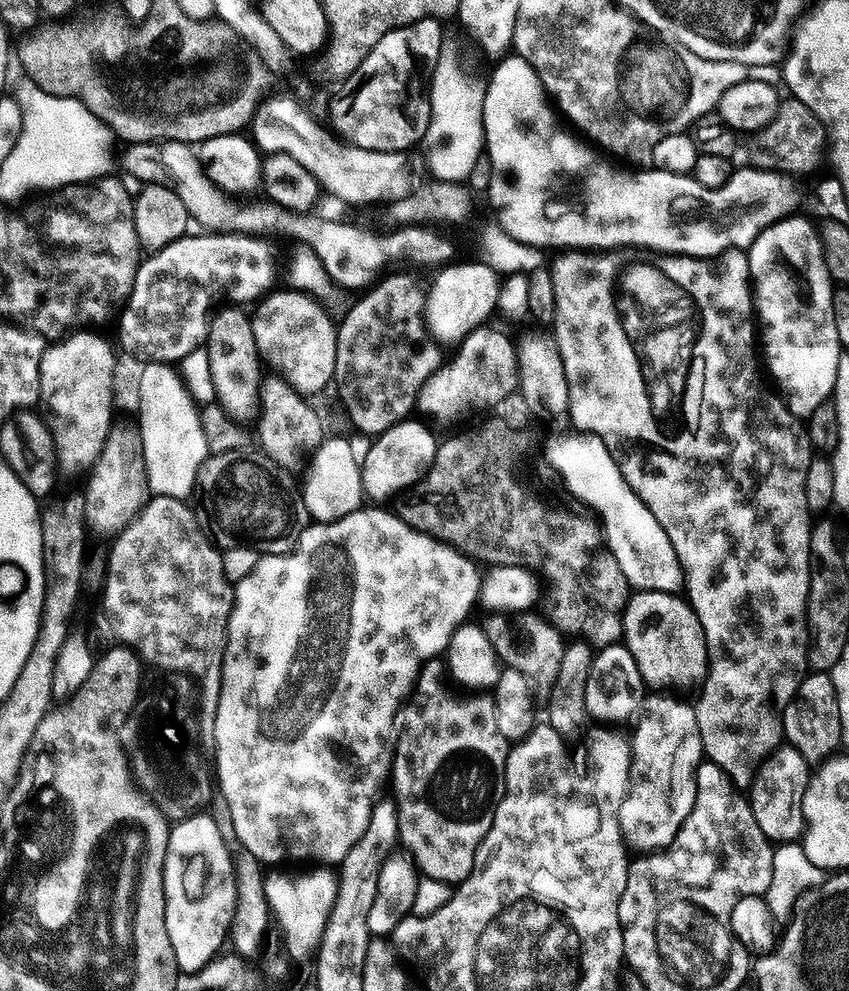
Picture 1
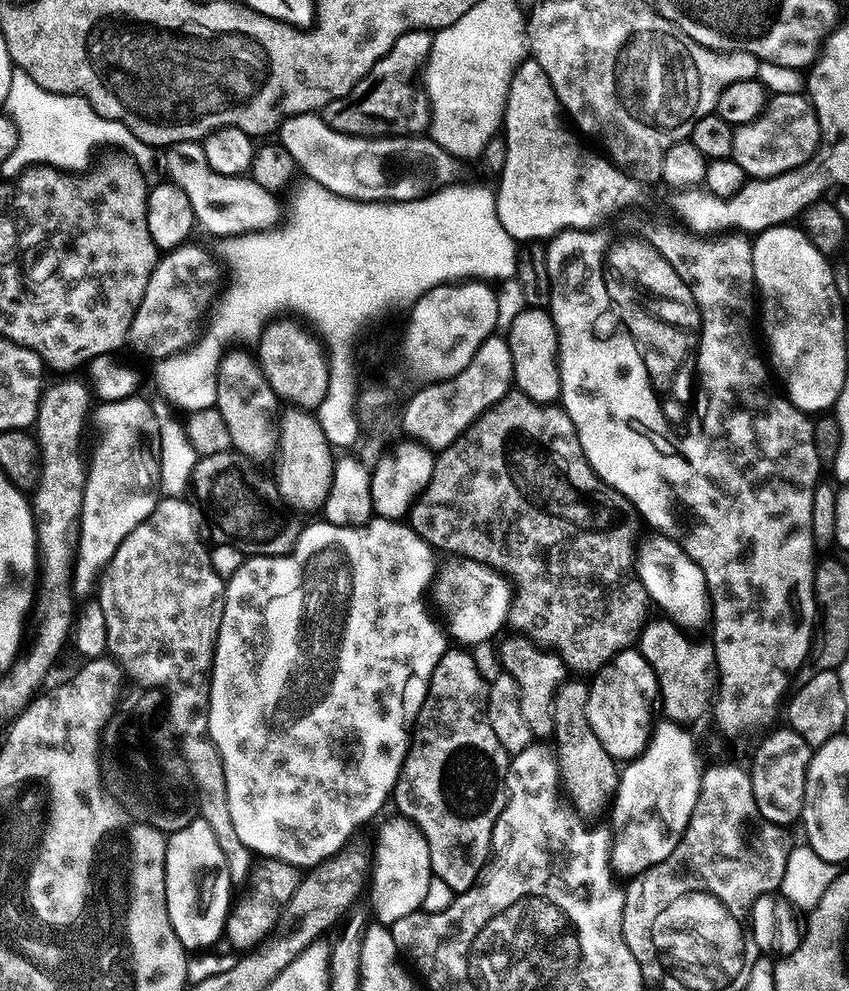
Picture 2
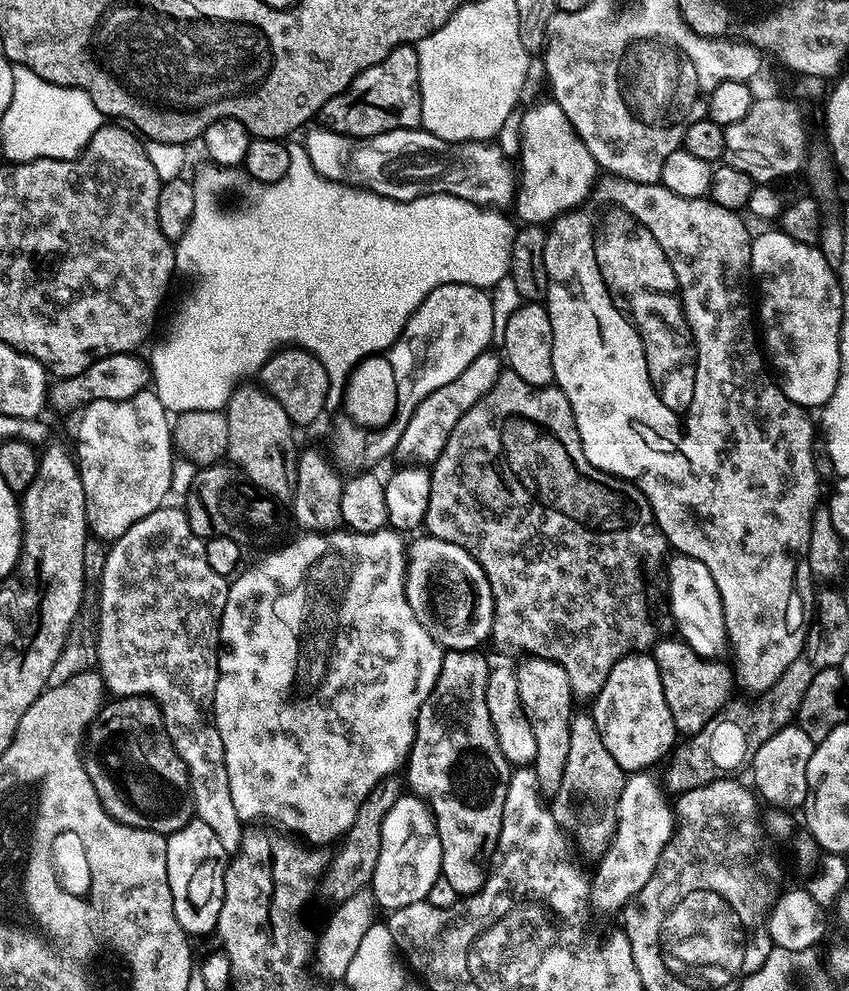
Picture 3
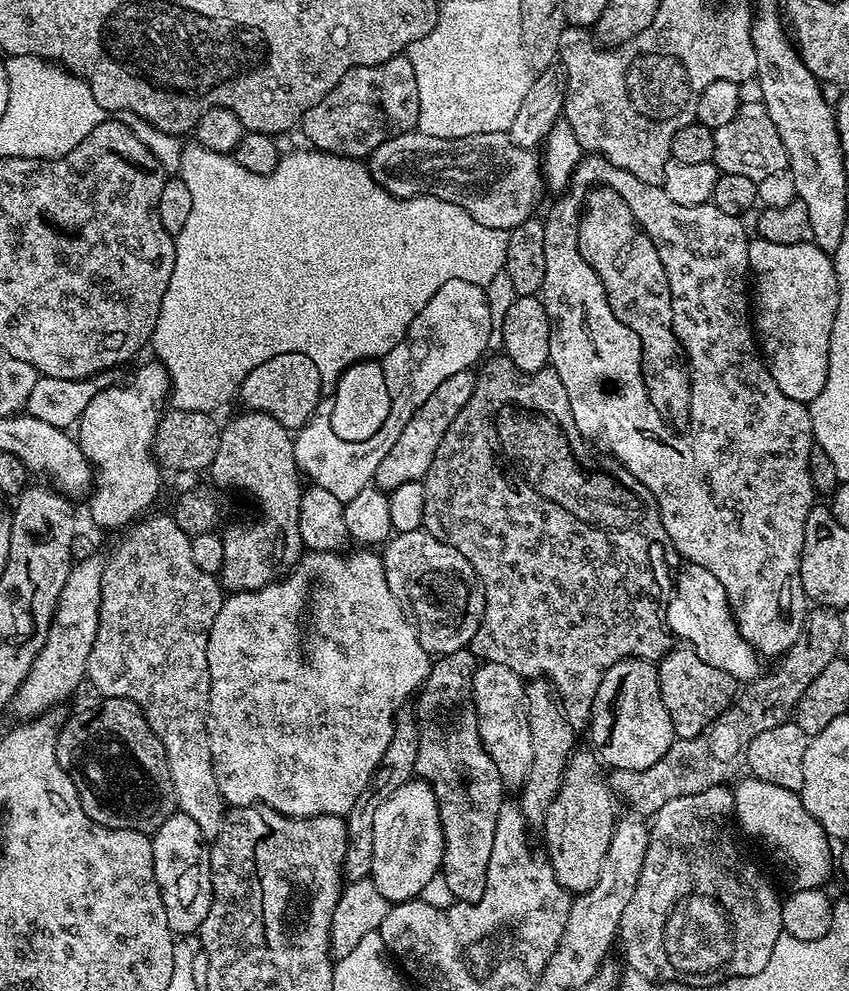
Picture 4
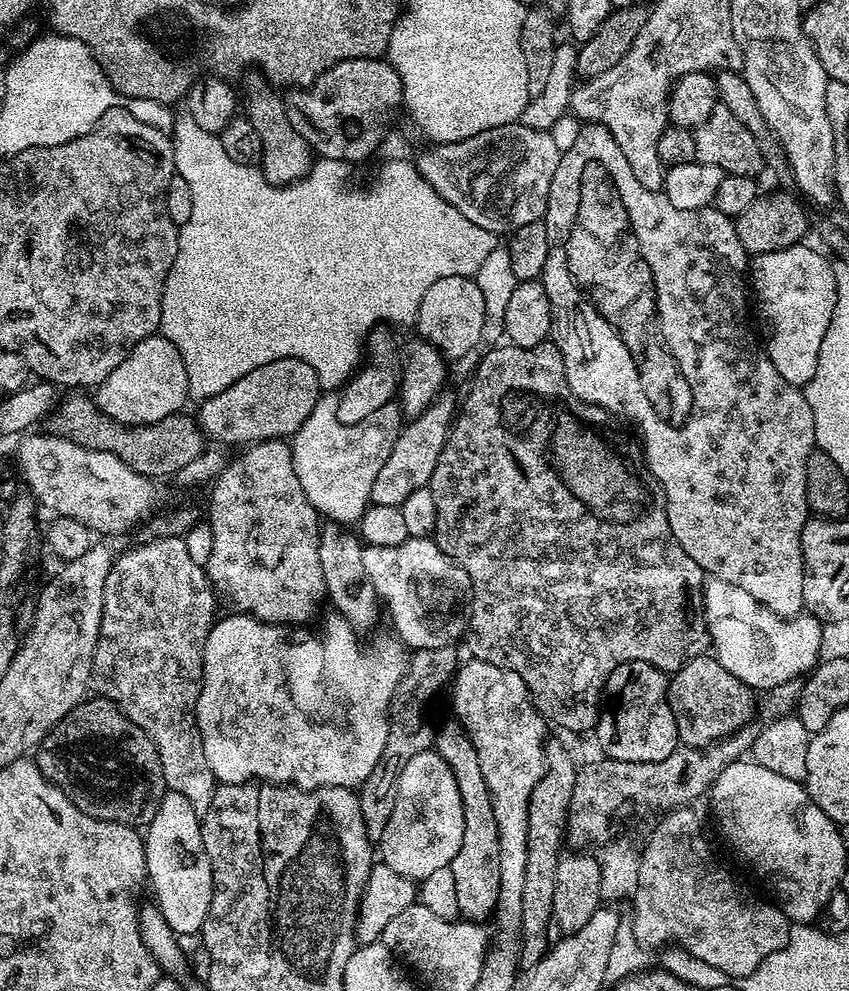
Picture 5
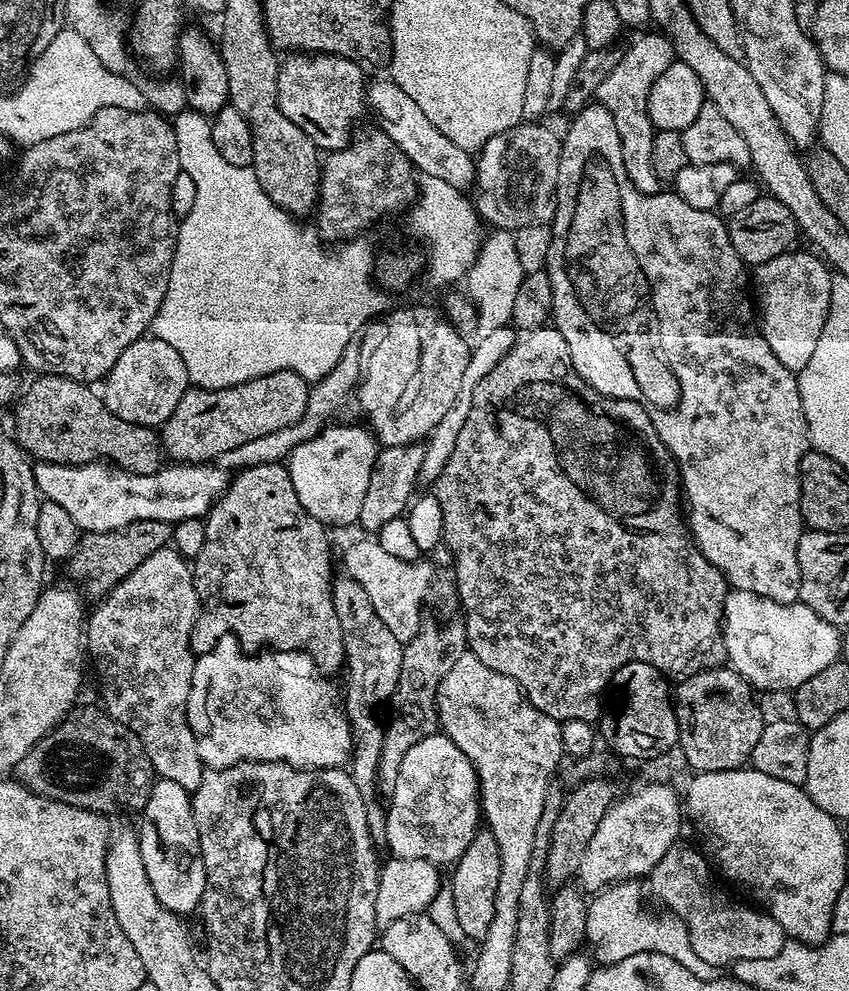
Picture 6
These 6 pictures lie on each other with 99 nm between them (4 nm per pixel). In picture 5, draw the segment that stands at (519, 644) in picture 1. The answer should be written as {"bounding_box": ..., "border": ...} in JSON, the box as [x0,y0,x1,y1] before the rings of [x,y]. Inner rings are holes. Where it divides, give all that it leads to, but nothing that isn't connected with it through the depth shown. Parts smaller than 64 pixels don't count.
{"bounding_box":[518,739,577,969],"border":[[[549,739],[544,753],[544,773],[534,786],[534,794],[530,794],[530,810],[526,826],[526,887],[522,890],[522,918],[518,929],[524,935],[518,944],[518,960],[525,969],[536,967],[550,947],[548,928],[553,927],[552,903],[554,902],[554,885],[558,879],[558,862],[562,855],[560,844],[565,841],[565,820],[570,806],[570,798],[574,789],[577,762],[559,744]]]}

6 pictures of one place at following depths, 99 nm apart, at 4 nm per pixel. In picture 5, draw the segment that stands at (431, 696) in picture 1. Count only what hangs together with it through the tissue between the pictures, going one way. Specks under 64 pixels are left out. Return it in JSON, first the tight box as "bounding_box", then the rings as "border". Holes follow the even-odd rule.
{"bounding_box":[434,722,500,921],"border":[[[458,722],[440,724],[434,741],[434,750],[450,766],[458,782],[458,794],[462,794],[464,829],[462,846],[454,854],[450,865],[454,874],[455,893],[458,898],[458,912],[465,920],[487,921],[488,915],[496,912],[498,890],[500,889],[500,847],[498,846],[498,822],[494,822],[494,806],[486,778],[482,778],[482,766],[478,754]]]}

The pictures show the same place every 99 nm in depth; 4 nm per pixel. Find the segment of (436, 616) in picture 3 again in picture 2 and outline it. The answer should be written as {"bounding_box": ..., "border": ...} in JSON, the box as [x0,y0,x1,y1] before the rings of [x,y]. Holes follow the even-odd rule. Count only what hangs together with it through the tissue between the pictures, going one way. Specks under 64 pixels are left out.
{"bounding_box":[434,559,514,646],"border":[[[465,559],[452,563],[456,564],[448,564],[445,568],[443,565],[439,569],[434,584],[434,593],[449,615],[447,635],[464,646],[480,644],[508,624],[508,608],[514,595],[513,585],[495,568],[488,568],[485,564]]]}

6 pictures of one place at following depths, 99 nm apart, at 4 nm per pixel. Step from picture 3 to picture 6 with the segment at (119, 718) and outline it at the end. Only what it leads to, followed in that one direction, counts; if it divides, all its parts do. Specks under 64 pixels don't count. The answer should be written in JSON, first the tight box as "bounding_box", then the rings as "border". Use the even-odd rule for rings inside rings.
{"bounding_box":[14,707,154,814],"border":[[[103,707],[79,708],[69,712],[48,735],[38,741],[26,758],[22,758],[22,762],[18,762],[14,770],[15,779],[40,796],[91,812],[113,814],[124,807],[143,809],[154,783],[154,769],[140,736],[109,716]]]}

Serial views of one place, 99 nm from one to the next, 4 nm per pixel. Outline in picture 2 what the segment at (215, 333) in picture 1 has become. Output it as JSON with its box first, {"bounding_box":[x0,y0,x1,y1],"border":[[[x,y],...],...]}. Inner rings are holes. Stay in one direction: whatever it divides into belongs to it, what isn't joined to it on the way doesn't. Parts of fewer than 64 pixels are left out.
{"bounding_box":[215,351,278,461],"border":[[[227,351],[220,360],[216,371],[215,407],[226,421],[230,431],[232,448],[248,456],[253,461],[260,460],[275,453],[276,432],[270,420],[270,410],[278,403],[276,392],[265,378],[259,361],[249,352]]]}

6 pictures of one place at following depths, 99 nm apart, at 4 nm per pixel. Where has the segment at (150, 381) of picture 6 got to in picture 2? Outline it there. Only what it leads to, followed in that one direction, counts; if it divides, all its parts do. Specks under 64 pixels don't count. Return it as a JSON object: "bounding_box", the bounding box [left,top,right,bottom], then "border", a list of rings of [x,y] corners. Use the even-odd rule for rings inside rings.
{"bounding_box":[71,394,158,602],"border":[[[135,394],[125,400],[106,401],[94,412],[94,424],[100,427],[100,445],[93,452],[91,449],[87,461],[88,481],[82,498],[71,576],[72,595],[82,602],[93,597],[115,550],[134,526],[150,515],[158,501],[154,460],[151,455],[148,457],[148,444],[144,441],[144,423],[150,420],[150,404],[139,398]]]}

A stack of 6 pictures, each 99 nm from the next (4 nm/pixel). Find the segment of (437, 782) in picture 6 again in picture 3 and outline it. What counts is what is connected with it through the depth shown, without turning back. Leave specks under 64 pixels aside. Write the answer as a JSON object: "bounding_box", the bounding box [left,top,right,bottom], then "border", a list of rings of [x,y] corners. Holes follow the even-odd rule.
{"bounding_box":[370,794,442,910],"border":[[[401,794],[382,818],[382,846],[378,866],[374,866],[370,891],[379,907],[385,910],[427,901],[434,880],[441,876],[442,848],[428,805],[419,797]]]}

